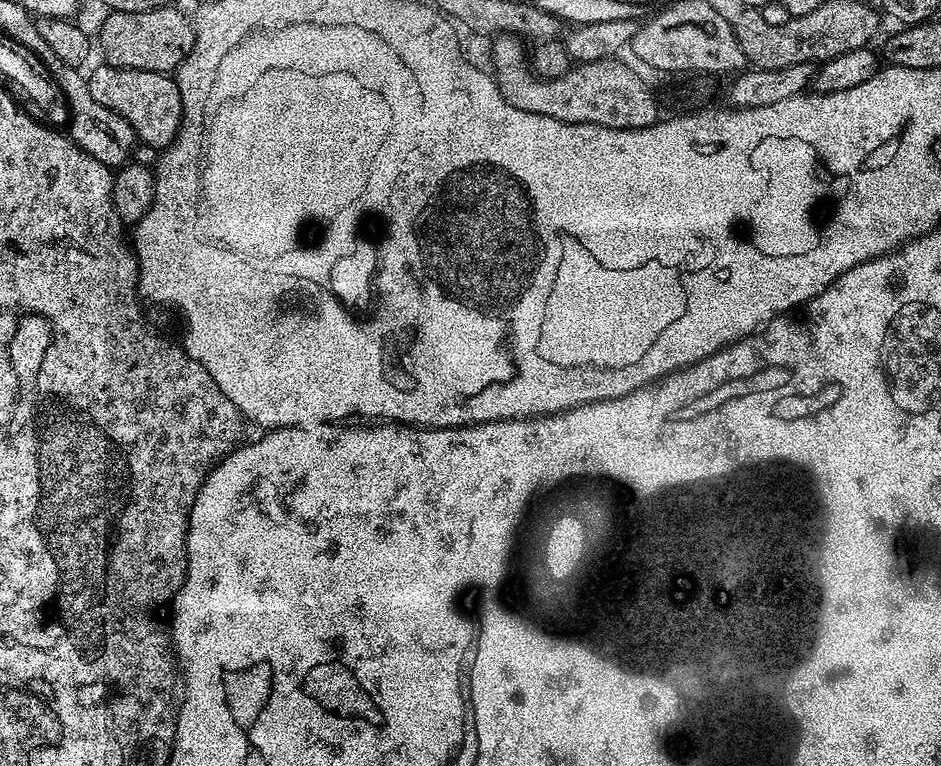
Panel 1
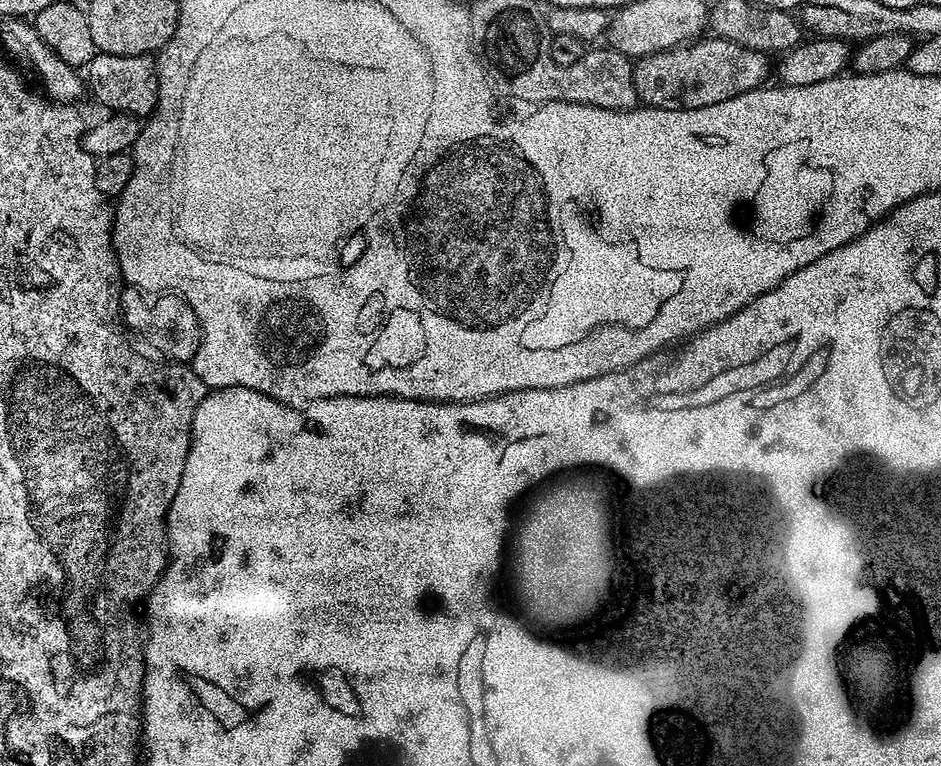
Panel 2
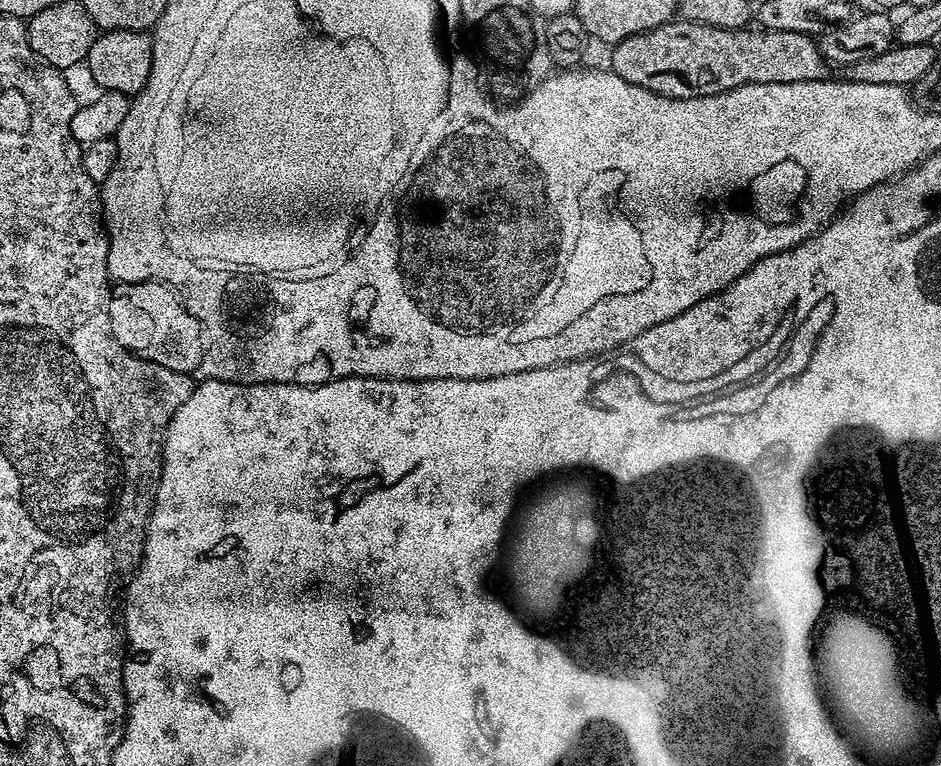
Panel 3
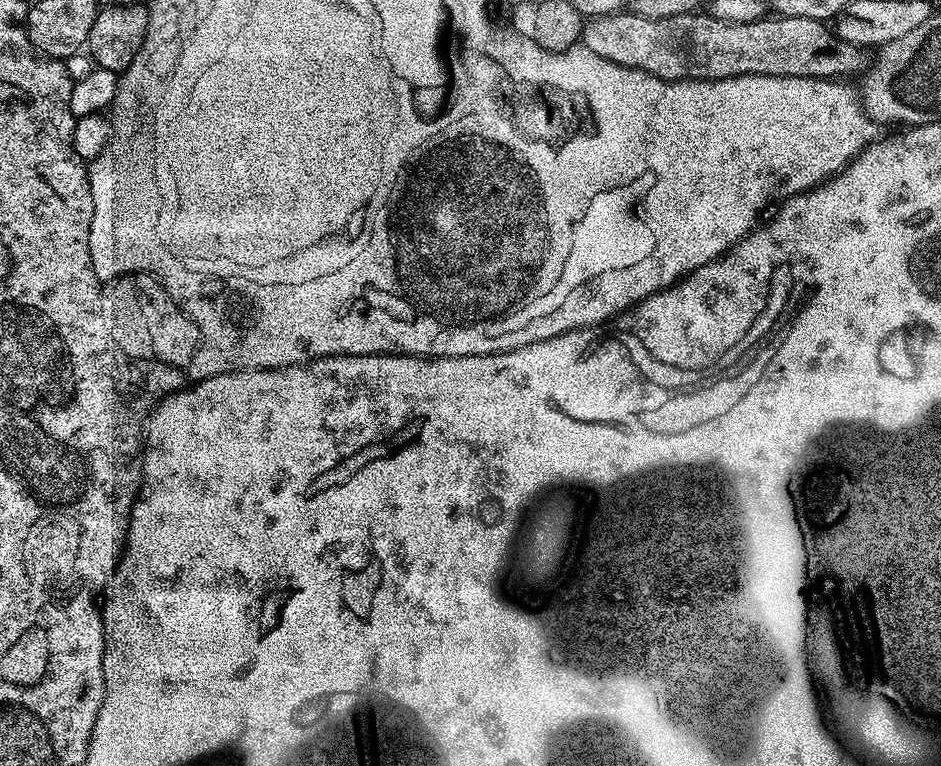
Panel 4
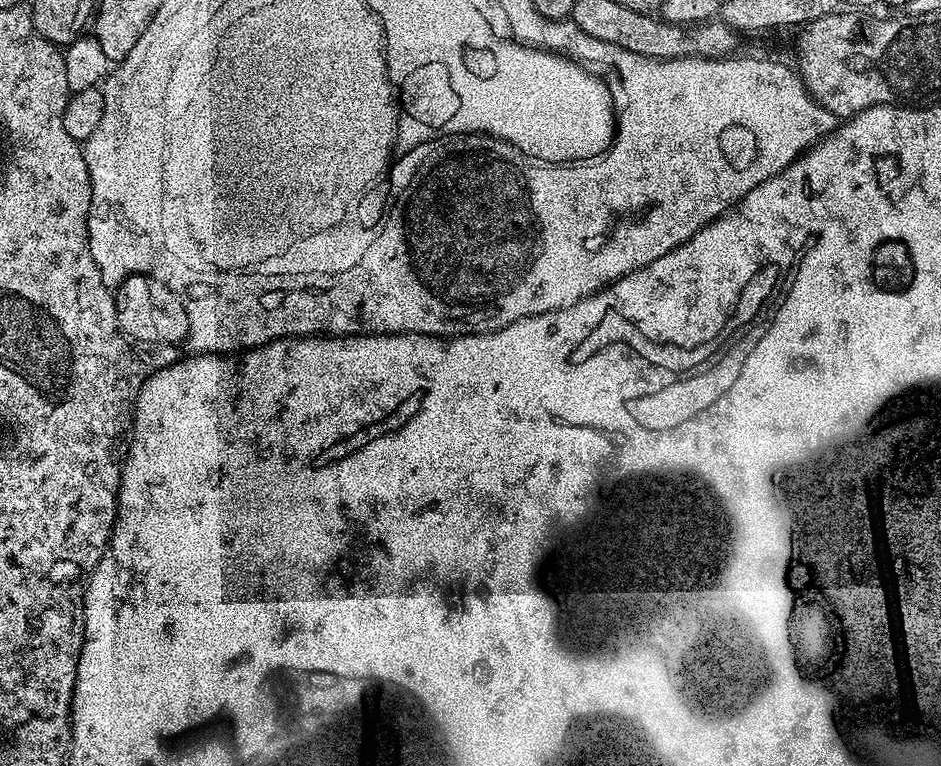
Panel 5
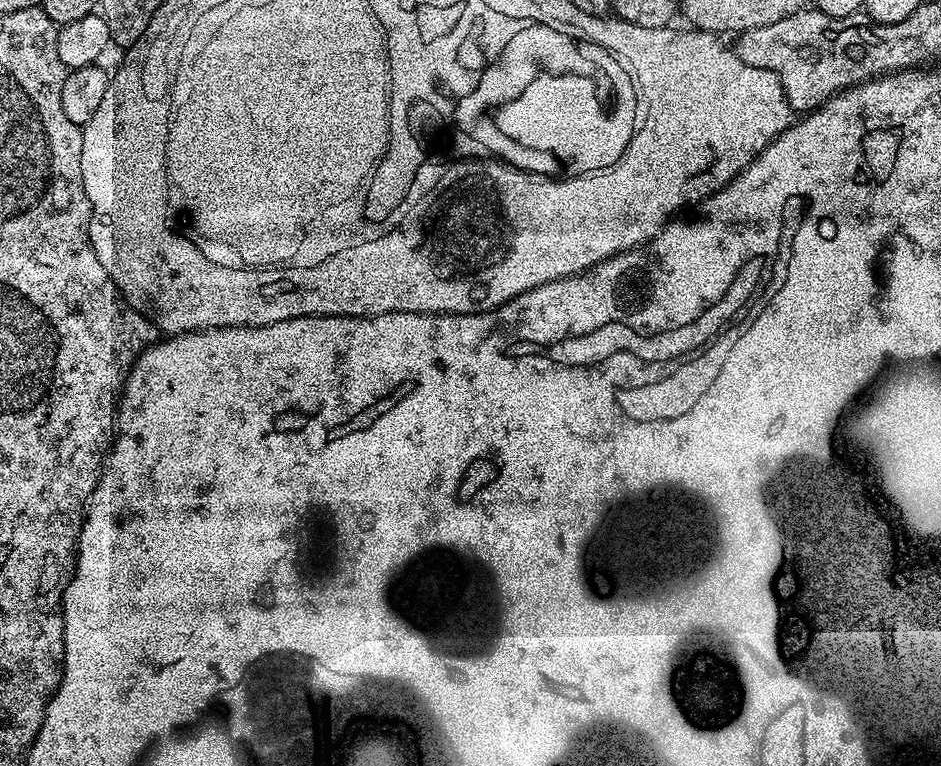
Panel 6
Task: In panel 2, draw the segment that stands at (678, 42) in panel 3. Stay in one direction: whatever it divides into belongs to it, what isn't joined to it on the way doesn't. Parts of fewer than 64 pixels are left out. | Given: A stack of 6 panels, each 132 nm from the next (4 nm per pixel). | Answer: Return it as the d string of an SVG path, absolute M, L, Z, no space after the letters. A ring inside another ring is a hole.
M713 35L712 40L704 39L697 38L668 52L639 57L632 66L637 101L641 105L662 110L694 110L714 106L714 102L726 102L726 98L738 98L738 94L753 92L767 81L764 79L770 76L770 60L765 53L738 46L738 42L723 40L718 35Z

